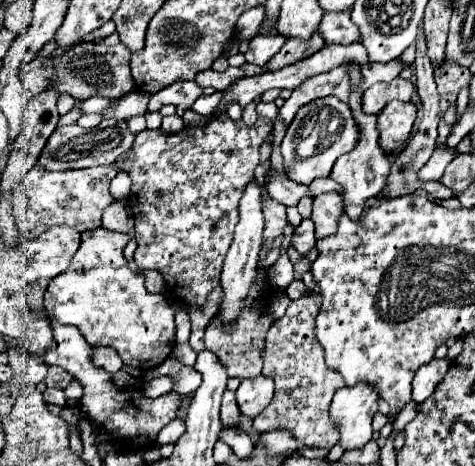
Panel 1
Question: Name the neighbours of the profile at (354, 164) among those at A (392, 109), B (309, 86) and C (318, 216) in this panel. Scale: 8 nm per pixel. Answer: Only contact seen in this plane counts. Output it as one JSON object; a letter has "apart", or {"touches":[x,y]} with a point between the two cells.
{"A":{"touches":[378,134]},"B":{"touches":[348,82]},"C":{"touches":[343,204]}}

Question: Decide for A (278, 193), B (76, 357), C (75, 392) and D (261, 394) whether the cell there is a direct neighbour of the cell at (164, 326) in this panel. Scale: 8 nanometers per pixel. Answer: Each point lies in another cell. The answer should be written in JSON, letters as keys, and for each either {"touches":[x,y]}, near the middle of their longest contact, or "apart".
{"A":"apart","B":{"touches":[77,329]},"C":"apart","D":"apart"}

